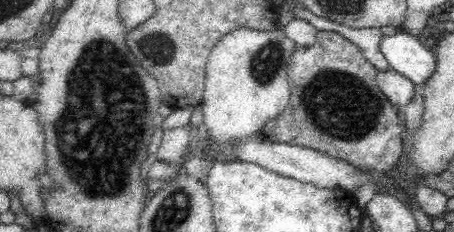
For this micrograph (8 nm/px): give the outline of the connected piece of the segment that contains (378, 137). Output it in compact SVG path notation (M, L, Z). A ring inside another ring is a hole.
M318 31L315 43L312 46L295 47L293 50L288 65L288 80L291 92L289 105L287 105L281 115L277 115L277 117L265 123L265 127L260 130L261 137L270 143L287 143L300 145L301 147L310 147L319 152L329 154L329 156L337 158L337 160L345 160L345 162L349 162L349 164L357 166L357 168L362 170L371 172L393 171L396 167L397 159L401 157L401 125L399 125L397 110L391 105L388 97L385 97L385 94L377 85L377 71L378 69L366 60L363 52L352 41L349 41L346 37L343 37L340 33L335 31Z

